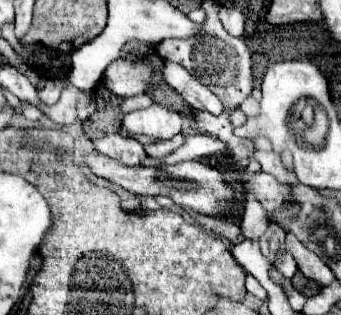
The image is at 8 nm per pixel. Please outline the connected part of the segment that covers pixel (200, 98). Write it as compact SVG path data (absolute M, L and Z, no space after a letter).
M166 62L162 68L162 78L192 108L208 110L210 114L222 112L222 102L218 100L218 96L210 88L206 88L202 82L198 82L184 66L180 66L176 62Z

